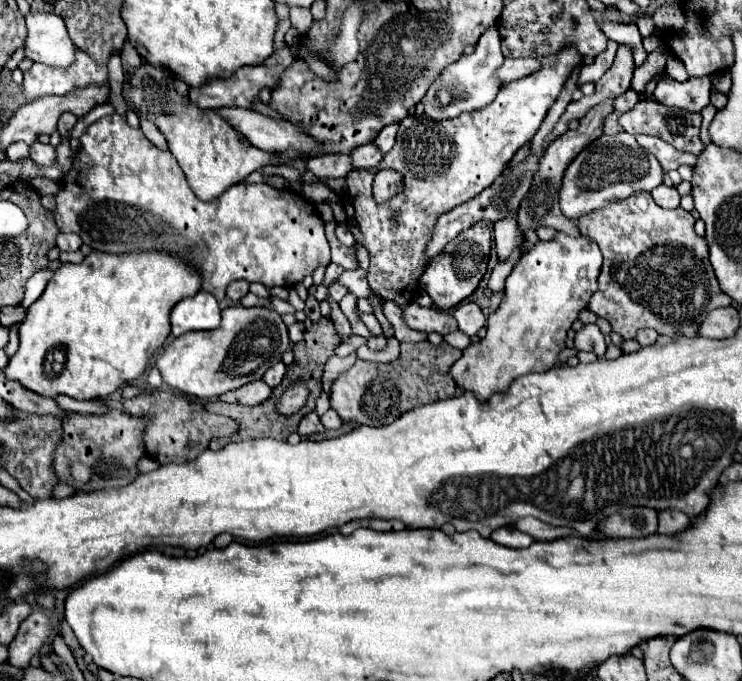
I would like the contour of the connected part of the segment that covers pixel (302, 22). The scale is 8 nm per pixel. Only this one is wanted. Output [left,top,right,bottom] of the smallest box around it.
[289,6,313,34]

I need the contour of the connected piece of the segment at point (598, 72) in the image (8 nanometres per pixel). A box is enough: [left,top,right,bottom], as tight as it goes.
[579,40,619,88]

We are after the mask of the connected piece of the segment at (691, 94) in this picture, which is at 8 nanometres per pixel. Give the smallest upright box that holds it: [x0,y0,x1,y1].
[653,76,711,112]

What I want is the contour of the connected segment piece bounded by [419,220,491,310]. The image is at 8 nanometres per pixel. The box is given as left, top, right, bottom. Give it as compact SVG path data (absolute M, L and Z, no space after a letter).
M481 220L481 222L473 224L469 230L461 232L455 240L451 240L443 248L443 252L427 264L423 276L419 278L419 284L431 296L431 300L437 308L449 310L475 292L483 274L487 272L489 254L491 254L491 228L487 222Z

